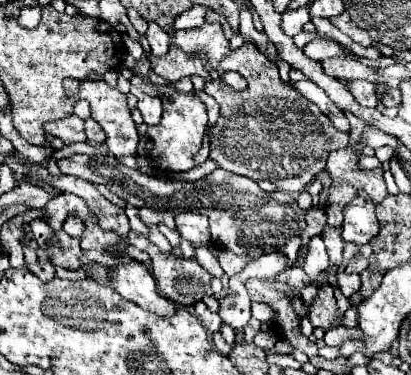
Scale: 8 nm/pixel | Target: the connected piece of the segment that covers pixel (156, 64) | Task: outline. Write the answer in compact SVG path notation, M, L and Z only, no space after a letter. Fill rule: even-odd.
M172 43L172 49L164 57L152 59L150 63L152 63L152 71L156 75L164 77L166 81L180 81L182 77L190 77L190 75L200 75L202 79L212 79L200 59L186 55L174 43Z

